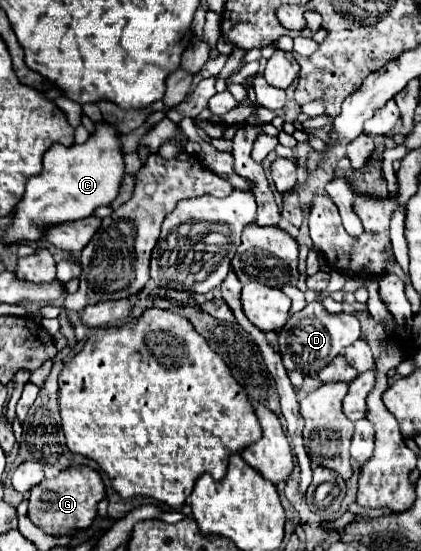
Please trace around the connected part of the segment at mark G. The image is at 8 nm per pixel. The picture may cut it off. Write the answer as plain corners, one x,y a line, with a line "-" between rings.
80,465
60,471
54,479
44,479
28,497
28,517
30,521
50,535
70,535
78,529
88,529
96,517
98,503
104,499
104,483
98,471

